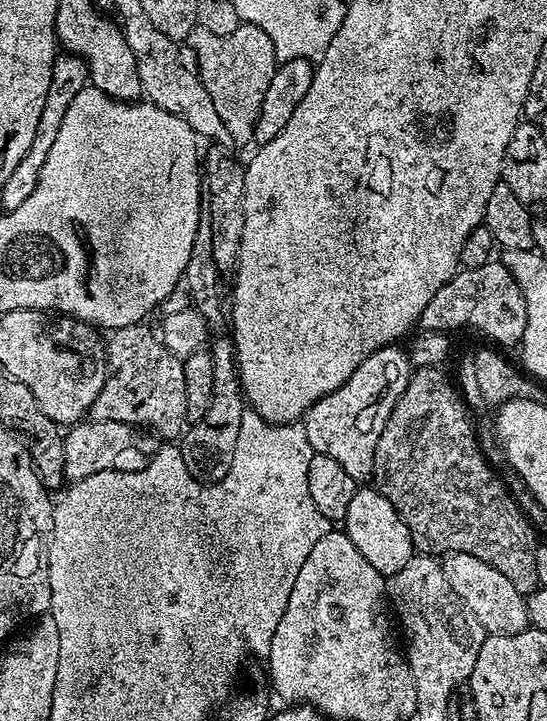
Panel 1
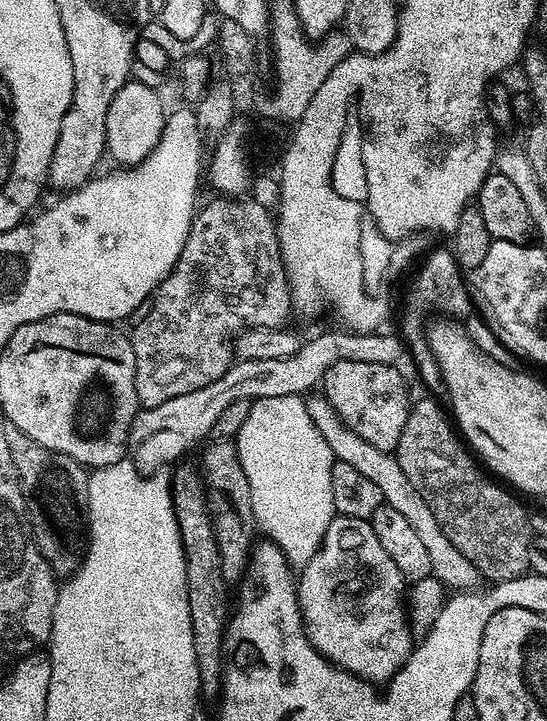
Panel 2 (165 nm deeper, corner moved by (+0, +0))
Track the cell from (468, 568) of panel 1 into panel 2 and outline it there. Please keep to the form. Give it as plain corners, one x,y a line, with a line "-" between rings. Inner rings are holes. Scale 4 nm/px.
323,394
309,395
304,400
304,405
310,414
310,420
314,422
314,426
318,426
318,434
322,434
322,438
326,438
326,446
330,446
333,457
346,462
346,466
354,466
354,470
358,470
358,474
370,478
370,482
374,482
374,486
378,486
378,490
382,490
384,503
394,510
398,510
398,514
403,514
406,517
406,522
410,522
411,528
417,532
418,538
428,553
432,575
444,585
445,589
479,589
482,584
480,571
462,554
462,550
458,550
458,546
454,546
454,542
450,542
450,538
446,538
446,534
442,534
442,526
438,526
430,506
426,506
426,498
422,498
422,494
418,494
418,490
414,490
414,482
410,482
410,478
406,478
406,470
402,470
402,466
398,466
395,455
378,450
376,446
370,446
364,438
358,438
358,434
354,434
354,430
350,430
350,426
346,426
342,422
342,418
336,416
334,406
330,406
330,402

